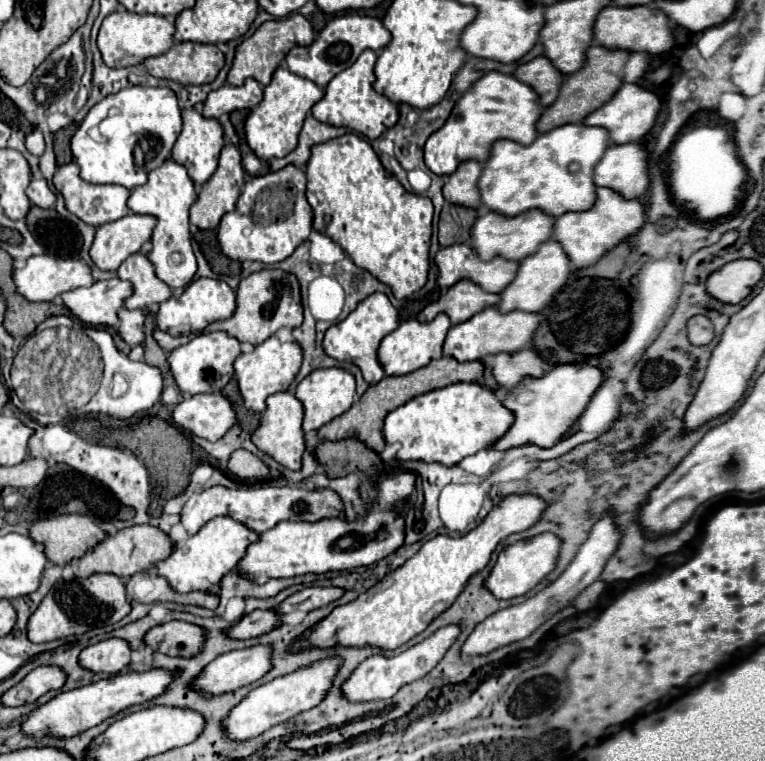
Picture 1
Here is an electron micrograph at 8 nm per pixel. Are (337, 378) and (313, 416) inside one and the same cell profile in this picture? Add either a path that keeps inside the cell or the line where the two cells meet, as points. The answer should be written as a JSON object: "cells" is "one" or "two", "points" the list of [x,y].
{"cells":"one","points":[[324,395],[318,414]]}

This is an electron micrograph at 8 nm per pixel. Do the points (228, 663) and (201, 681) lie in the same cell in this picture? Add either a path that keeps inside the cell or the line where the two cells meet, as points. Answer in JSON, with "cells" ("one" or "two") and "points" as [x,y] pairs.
{"cells":"one","points":[[214,672]]}

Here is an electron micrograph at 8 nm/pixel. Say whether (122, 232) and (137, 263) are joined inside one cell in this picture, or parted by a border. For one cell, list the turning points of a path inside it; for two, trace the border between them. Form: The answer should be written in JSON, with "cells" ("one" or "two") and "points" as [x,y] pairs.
{"cells":"two","points":[[117,271],[120,264],[128,256],[142,251]]}

